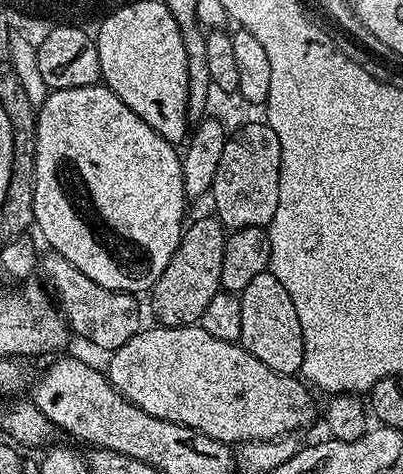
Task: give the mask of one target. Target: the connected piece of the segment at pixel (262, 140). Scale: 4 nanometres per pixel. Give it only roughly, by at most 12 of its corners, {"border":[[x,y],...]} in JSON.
{"border":[[266,121],[234,131],[209,198],[228,231],[270,226],[281,144]]}

